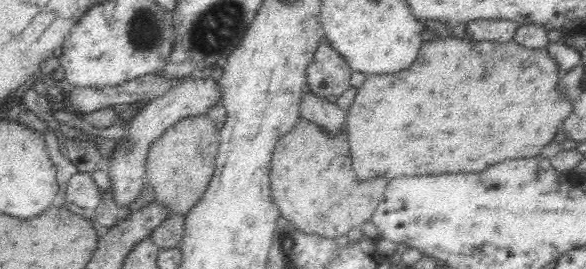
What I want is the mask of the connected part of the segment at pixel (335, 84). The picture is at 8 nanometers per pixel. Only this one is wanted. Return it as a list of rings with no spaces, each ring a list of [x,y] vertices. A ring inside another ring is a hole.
[[[327,40],[317,47],[306,71],[309,91],[323,100],[336,103],[339,96],[351,88],[351,67]]]

